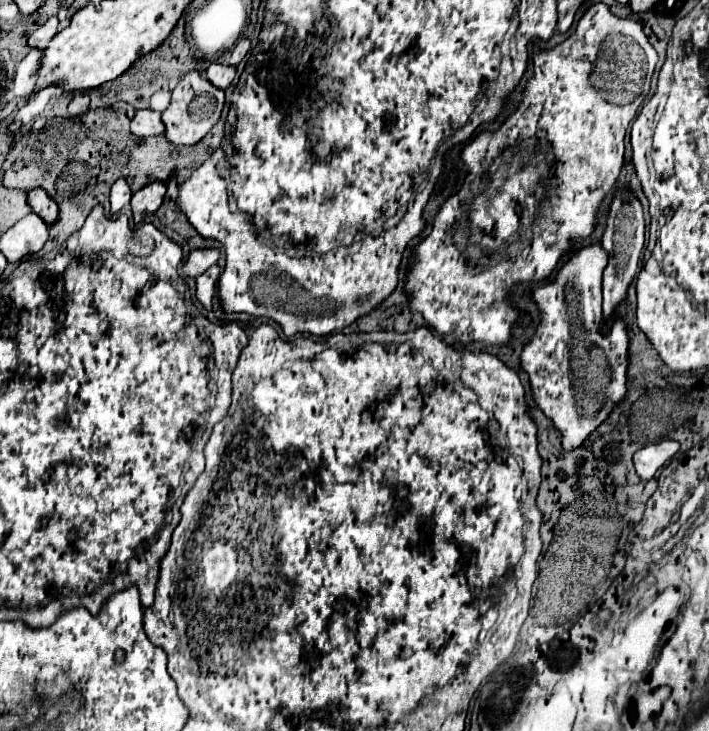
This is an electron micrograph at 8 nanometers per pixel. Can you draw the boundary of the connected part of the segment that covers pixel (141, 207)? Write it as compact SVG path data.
M155 181L155 183L141 187L137 193L133 193L133 197L131 197L133 221L141 223L145 219L145 215L155 213L159 209L159 205L163 203L165 191L167 191L165 185L161 181Z

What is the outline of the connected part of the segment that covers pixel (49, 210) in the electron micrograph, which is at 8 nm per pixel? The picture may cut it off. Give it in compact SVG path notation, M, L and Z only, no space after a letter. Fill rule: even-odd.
M31 189L31 191L27 193L27 203L29 203L31 211L33 211L35 215L41 215L41 219L43 219L47 225L55 223L57 213L59 213L57 203L55 203L43 189Z

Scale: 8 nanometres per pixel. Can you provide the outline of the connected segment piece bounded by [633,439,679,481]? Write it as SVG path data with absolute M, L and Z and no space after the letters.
M663 439L659 443L639 449L633 455L633 463L635 463L635 471L641 477L641 481L653 479L655 471L659 467L663 467L665 461L669 461L677 451L679 451L679 443L671 441L671 439Z

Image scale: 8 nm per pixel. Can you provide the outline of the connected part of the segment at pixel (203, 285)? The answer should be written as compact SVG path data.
M213 265L209 271L205 271L203 275L199 275L195 281L197 281L197 299L201 301L201 305L205 309L211 311L211 305L213 305L213 297L215 297L215 283L219 279L219 267Z

